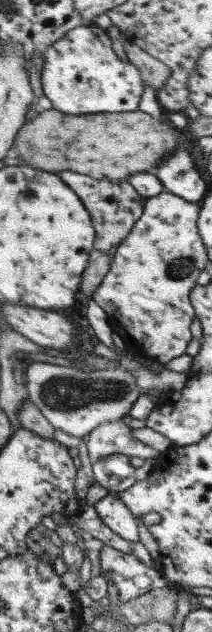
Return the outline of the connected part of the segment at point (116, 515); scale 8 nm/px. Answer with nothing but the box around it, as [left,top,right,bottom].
[94,493,140,542]

